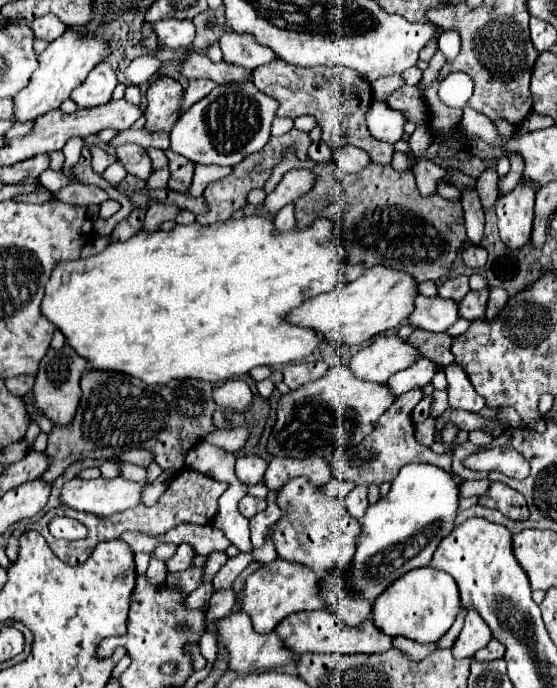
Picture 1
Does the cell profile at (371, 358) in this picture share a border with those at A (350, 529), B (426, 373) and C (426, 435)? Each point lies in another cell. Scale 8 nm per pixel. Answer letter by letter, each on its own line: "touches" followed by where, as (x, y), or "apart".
A: apart
B: touches (401, 370)
C: apart

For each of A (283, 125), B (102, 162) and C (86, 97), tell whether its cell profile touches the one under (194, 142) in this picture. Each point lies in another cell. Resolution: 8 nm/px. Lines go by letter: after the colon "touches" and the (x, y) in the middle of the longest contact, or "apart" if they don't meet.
A: touches (271, 125)
B: apart
C: apart

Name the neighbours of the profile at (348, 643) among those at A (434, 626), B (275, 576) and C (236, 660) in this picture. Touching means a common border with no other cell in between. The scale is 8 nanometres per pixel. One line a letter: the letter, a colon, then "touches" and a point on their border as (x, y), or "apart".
A: touches (378, 629)
B: touches (298, 612)
C: touches (283, 644)

